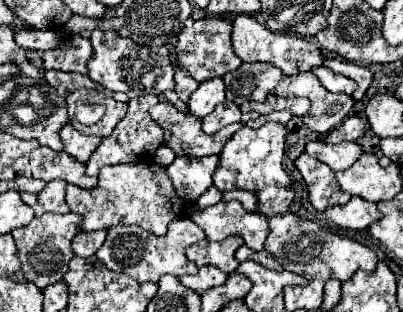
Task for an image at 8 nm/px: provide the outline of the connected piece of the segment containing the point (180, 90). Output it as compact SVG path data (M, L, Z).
M174 61L174 69L176 69L176 75L174 75L174 79L176 79L176 87L174 87L174 91L178 93L180 101L188 103L190 93L192 93L192 91L198 87L198 81L194 81L190 75L184 75L186 71L178 69L178 67L176 67L176 61Z

